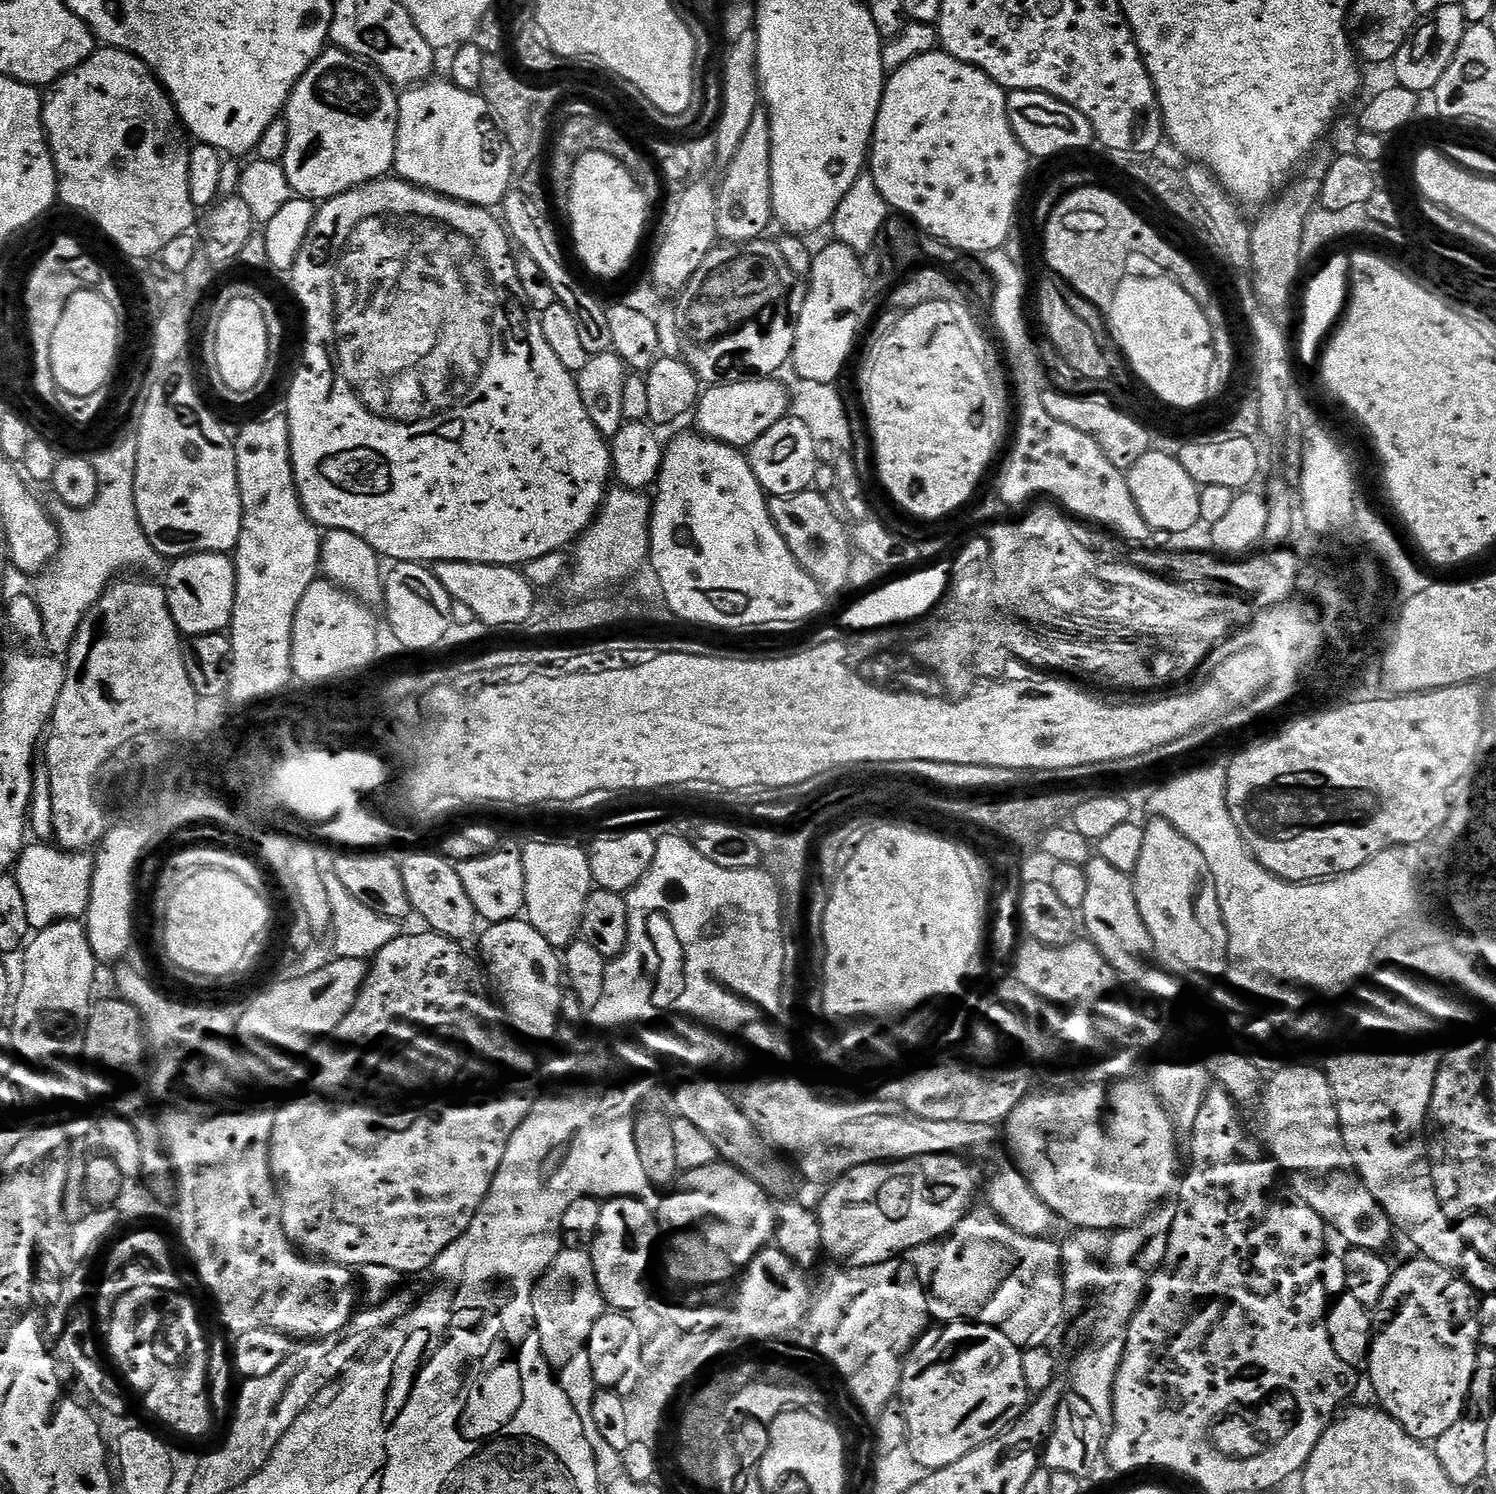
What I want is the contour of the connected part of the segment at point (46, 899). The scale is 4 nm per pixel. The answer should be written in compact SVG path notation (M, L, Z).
M46 842L27 843L12 868L26 903L27 921L40 931L57 920L74 920L85 915L90 902L96 857L91 851L70 852Z

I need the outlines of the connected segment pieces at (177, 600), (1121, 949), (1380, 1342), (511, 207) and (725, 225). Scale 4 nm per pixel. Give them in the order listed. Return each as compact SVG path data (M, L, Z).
M193 552L190 556L173 559L171 564L166 591L176 628L188 638L224 632L234 610L236 565L233 557L223 552Z
M1098 854L1083 865L1083 870L1086 874L1086 902L1082 909L1082 928L1088 931L1085 932L1087 939L1098 946L1117 970L1123 969L1123 964L1131 960L1140 960L1154 952L1150 930L1146 930L1146 922L1142 922L1142 914L1138 910L1133 877L1110 866L1110 862Z
M1415 1258L1393 1271L1390 1286L1382 1294L1380 1307L1374 1312L1372 1349L1368 1352L1366 1373L1376 1391L1375 1403L1394 1418L1415 1440L1434 1442L1468 1407L1470 1382L1476 1369L1476 1353L1480 1343L1480 1300L1476 1289L1446 1266Z
M509 191L502 201L504 220L508 223L509 234L513 236L511 239L515 241L518 248L518 243L520 243L519 251L523 255L534 258L534 262L538 262L538 266L542 266L542 274L546 274L546 279L550 281L550 286L556 295L557 304L566 306L570 310L570 314L574 314L574 319L578 322L578 331L582 333L582 346L585 347L589 356L597 356L609 351L612 346L612 339L610 338L608 308L605 305L600 305L576 281L575 274L564 265L564 260L560 257L560 244L556 241L556 236L552 233L547 218L540 213L539 206L532 200L524 200L523 194L516 191Z
M767 111L754 114L742 143L734 158L723 169L724 181L718 184L718 236L721 241L745 244L748 240L758 240L765 235L768 227L773 227L772 179L770 178L770 122Z

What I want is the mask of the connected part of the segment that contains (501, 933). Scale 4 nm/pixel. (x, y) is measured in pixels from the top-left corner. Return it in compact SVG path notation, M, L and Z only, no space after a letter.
M524 918L488 924L485 929L484 937L480 940L479 959L482 964L484 959L487 979L491 987L492 984L496 987L495 995L504 999L502 1012L507 1023L521 1037L550 1039L556 1027L559 1029L562 1024L560 1007L566 991L566 977L561 953L552 948L542 933Z

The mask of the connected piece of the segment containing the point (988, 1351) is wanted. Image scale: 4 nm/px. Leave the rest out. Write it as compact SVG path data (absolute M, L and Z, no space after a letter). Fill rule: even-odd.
M948 1322L943 1326L929 1327L928 1331L917 1340L916 1345L909 1352L907 1360L904 1361L904 1372L900 1376L898 1399L906 1414L906 1426L908 1427L906 1448L911 1453L913 1460L931 1470L950 1466L950 1462L958 1462L958 1458L966 1458L966 1454L970 1454L970 1450L998 1438L1023 1416L1025 1408L1030 1403L1030 1393L1026 1386L1026 1377L1022 1374L1022 1349L1014 1346L1014 1342L1010 1342L1010 1338L1006 1338L1006 1334L1002 1334L997 1328L991 1328L985 1324Z

